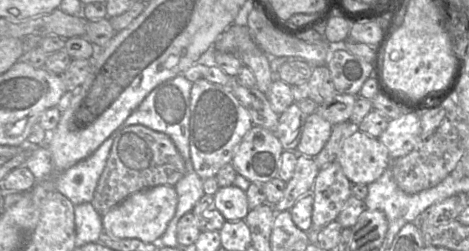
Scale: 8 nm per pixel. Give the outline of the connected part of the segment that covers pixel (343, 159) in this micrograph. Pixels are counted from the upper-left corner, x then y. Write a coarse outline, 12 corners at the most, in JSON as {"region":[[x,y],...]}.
{"region":[[357,128],[335,161],[352,184],[376,181],[392,162]]}

